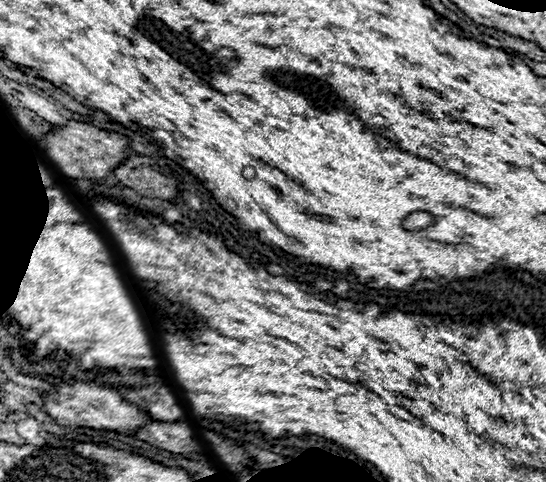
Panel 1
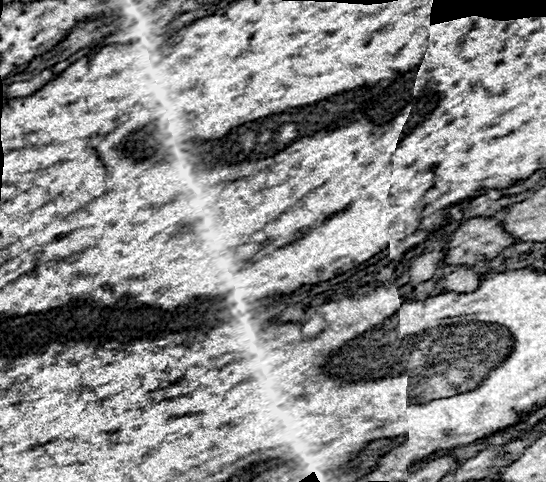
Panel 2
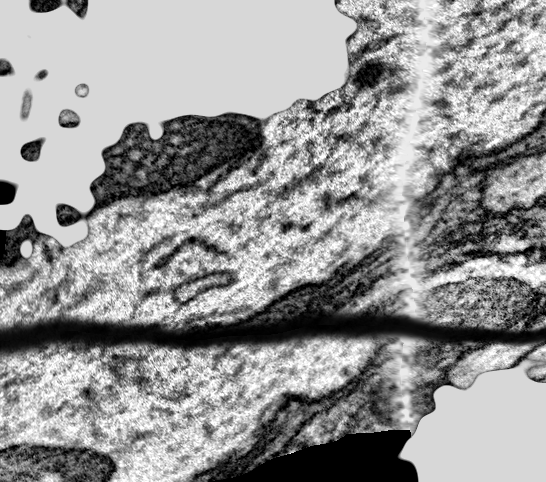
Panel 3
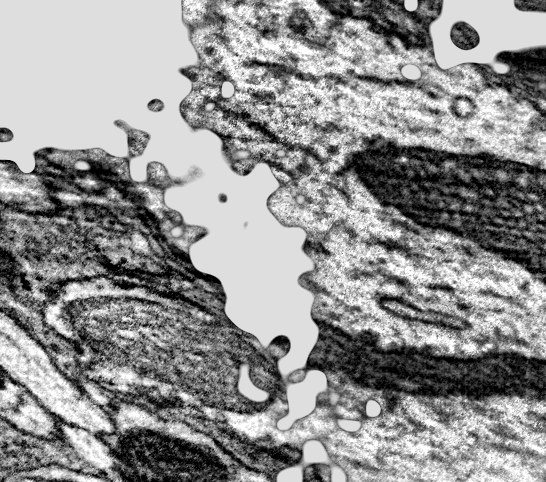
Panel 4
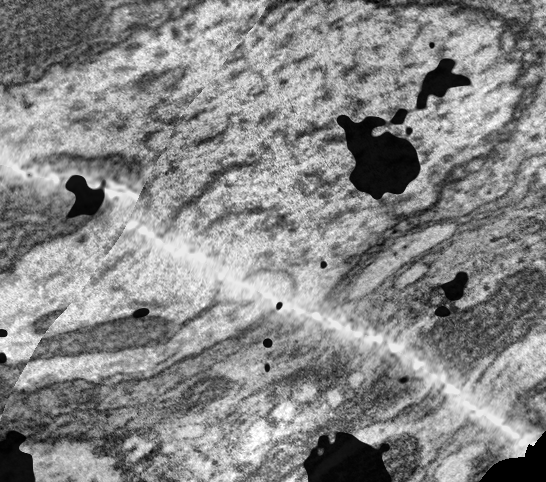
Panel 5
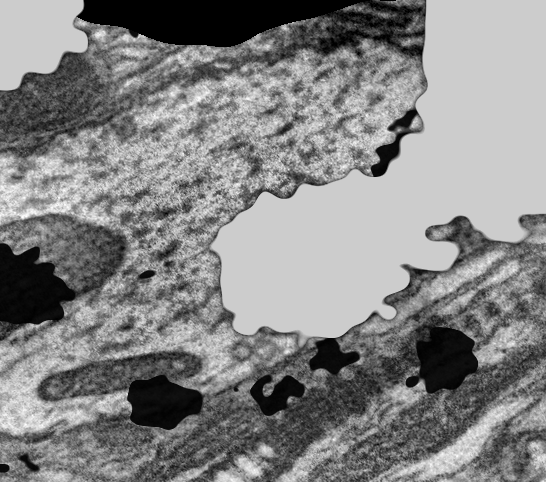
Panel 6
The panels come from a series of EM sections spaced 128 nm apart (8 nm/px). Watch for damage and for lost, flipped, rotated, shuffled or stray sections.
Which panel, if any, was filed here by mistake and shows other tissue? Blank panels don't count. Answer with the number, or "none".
none

